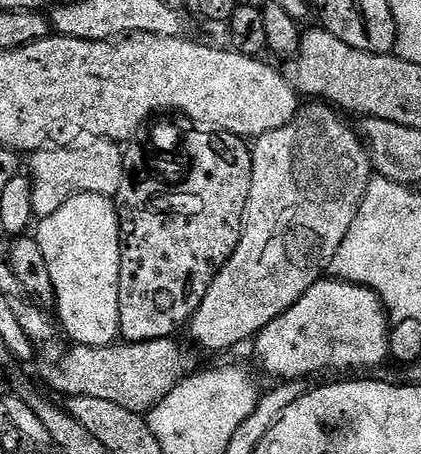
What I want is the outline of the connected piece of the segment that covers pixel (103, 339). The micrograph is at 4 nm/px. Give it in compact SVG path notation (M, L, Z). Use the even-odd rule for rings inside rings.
M77 194L53 214L38 221L37 239L53 278L55 308L61 332L71 342L110 348L119 335L119 213L112 197Z

